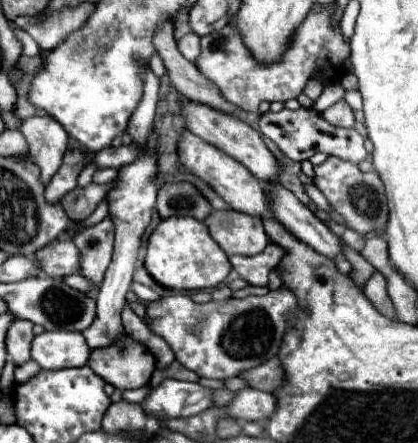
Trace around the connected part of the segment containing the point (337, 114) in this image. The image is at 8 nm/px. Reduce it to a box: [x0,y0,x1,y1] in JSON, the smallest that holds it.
[322,101,354,127]

